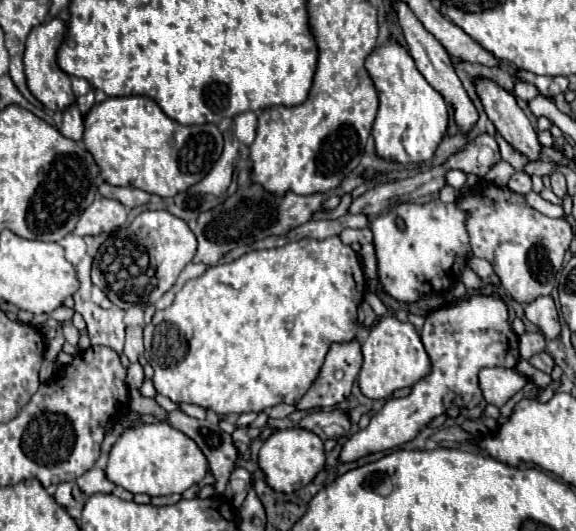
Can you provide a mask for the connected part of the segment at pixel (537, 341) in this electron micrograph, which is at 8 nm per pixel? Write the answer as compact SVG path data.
M525 332L523 336L519 336L519 350L523 358L531 358L535 352L545 350L545 336L543 332Z

